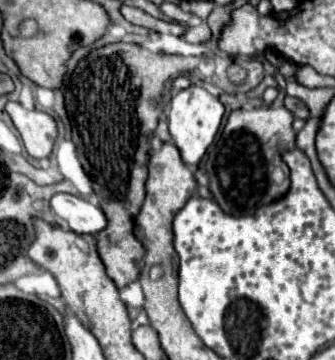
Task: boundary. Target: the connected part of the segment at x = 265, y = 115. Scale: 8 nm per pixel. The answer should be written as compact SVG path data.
M253 108L229 114L219 140L209 148L205 172L213 200L225 214L251 216L257 208L283 198L289 190L289 166L281 160L283 152L295 148L291 128L293 114L285 108Z

